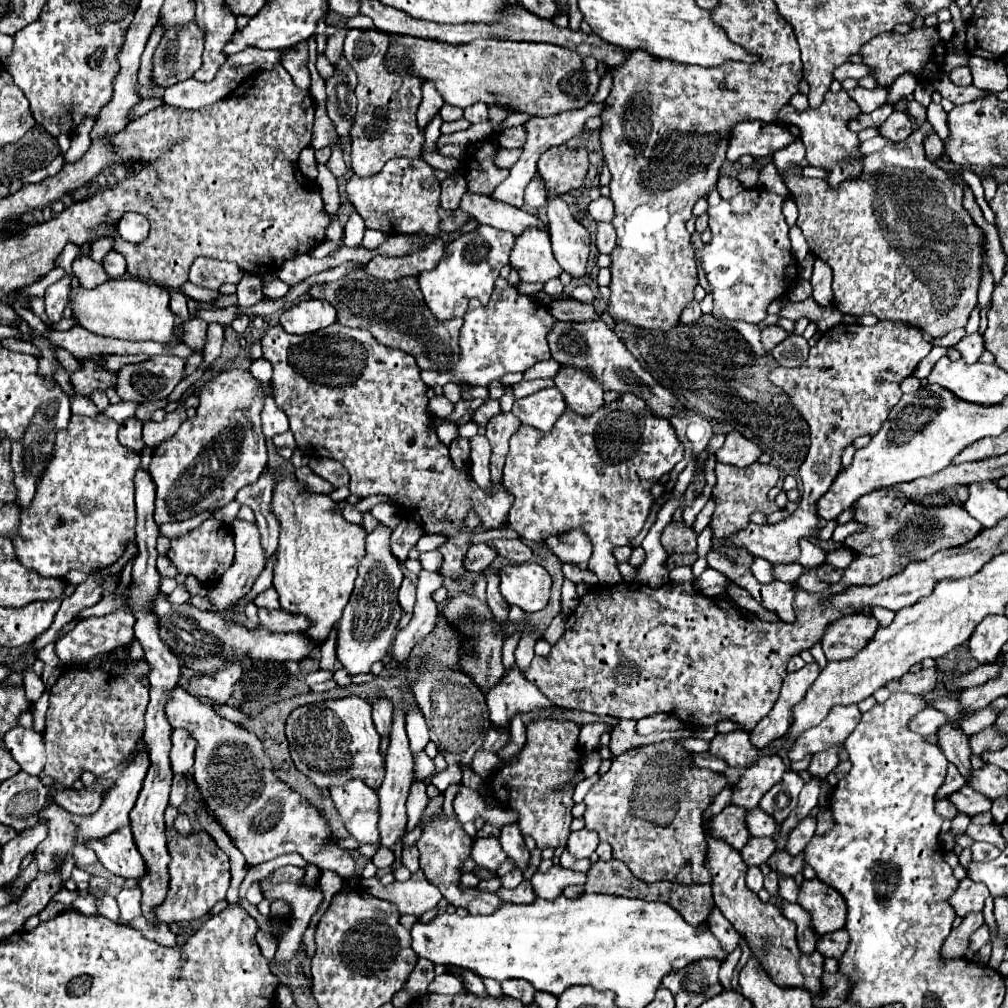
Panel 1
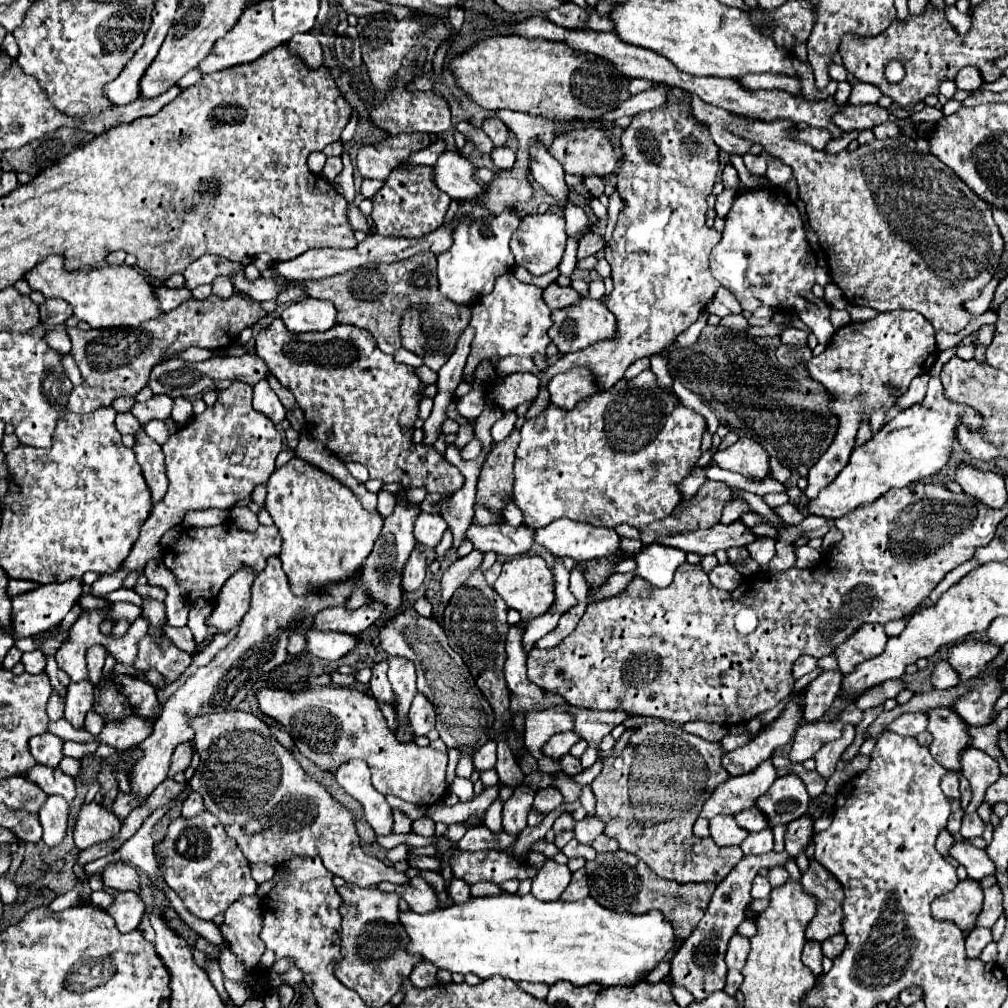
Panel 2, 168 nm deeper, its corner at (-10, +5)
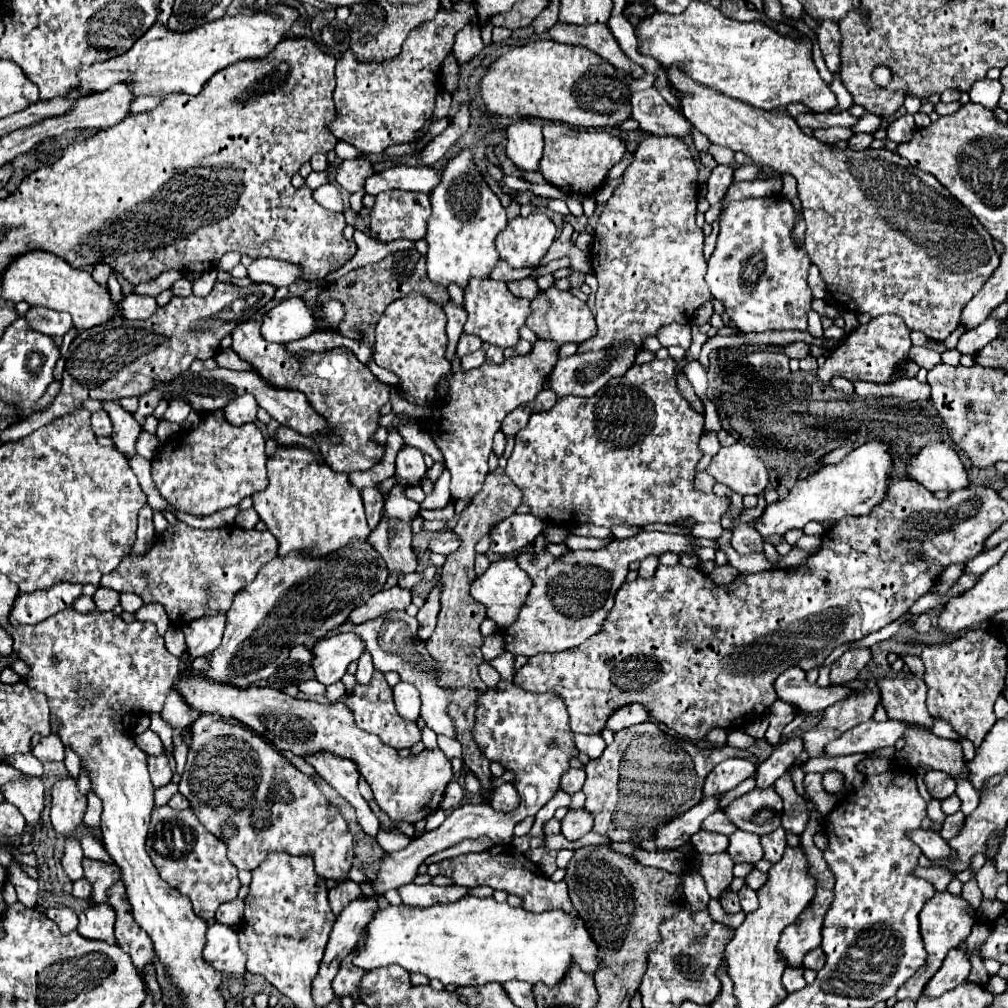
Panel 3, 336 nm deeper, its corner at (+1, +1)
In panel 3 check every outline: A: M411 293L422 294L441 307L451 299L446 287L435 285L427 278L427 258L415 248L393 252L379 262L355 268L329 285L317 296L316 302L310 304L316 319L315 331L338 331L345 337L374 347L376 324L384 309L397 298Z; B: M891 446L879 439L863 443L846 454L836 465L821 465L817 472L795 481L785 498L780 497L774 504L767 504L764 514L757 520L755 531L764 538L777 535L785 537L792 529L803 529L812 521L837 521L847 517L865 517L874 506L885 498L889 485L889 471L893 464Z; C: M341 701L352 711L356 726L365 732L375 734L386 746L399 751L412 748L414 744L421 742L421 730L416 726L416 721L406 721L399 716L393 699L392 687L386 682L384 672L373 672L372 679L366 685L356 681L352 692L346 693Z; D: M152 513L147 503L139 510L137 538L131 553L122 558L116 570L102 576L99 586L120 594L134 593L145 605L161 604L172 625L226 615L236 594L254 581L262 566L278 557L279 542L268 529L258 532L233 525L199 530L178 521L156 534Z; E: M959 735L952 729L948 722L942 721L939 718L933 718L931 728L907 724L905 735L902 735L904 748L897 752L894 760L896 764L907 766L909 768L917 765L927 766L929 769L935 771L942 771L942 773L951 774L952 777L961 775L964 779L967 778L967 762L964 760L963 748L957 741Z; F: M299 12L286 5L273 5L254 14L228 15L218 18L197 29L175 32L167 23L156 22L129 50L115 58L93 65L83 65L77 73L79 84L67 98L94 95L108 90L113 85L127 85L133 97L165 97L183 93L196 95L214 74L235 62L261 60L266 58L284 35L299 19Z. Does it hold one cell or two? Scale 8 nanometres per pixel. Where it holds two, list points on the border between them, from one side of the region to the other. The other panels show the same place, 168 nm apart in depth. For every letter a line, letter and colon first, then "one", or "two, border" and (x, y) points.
A: two, border (316, 302), (334, 298), (341, 303), (344, 316), (336, 326), (337, 330)
B: one
C: one
D: two, border (156, 534), (154, 541), (147, 549), (143, 552), (131, 553)
E: two, border (931, 728), (931, 731), (940, 737), (956, 740)
F: one

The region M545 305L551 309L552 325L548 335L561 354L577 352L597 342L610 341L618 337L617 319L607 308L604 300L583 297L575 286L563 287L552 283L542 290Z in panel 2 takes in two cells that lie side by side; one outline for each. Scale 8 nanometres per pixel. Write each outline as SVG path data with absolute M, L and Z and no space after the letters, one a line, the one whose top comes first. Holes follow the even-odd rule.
M555 283L542 290L542 297L551 311L574 306L583 298L575 286L563 287Z
M583 297L574 306L553 310L551 314L552 325L548 331L549 339L563 355L583 350L584 347L592 346L597 342L610 341L618 337L617 319L607 308L604 300Z

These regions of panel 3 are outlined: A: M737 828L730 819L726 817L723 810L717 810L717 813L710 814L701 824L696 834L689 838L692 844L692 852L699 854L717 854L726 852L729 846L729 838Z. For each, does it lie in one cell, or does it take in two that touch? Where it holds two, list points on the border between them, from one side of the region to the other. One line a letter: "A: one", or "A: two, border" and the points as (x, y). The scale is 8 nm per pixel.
A: two, border (700, 829), (721, 833), (726, 837)

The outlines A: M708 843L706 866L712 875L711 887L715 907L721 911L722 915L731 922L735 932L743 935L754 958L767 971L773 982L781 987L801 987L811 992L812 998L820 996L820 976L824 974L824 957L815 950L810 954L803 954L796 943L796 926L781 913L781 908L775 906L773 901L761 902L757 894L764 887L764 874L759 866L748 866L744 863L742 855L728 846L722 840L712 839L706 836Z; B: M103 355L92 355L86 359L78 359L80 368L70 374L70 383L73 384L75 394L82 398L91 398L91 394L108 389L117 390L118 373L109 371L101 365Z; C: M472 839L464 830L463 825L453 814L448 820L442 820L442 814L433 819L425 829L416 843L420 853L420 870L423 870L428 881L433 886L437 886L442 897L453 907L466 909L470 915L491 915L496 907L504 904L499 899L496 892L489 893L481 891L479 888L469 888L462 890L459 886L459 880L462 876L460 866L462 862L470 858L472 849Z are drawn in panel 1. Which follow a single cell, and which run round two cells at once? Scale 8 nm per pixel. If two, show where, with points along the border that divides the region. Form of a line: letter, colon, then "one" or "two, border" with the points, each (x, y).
A: two, border (749, 867), (746, 870), (744, 881), (757, 893)
B: one
C: one

